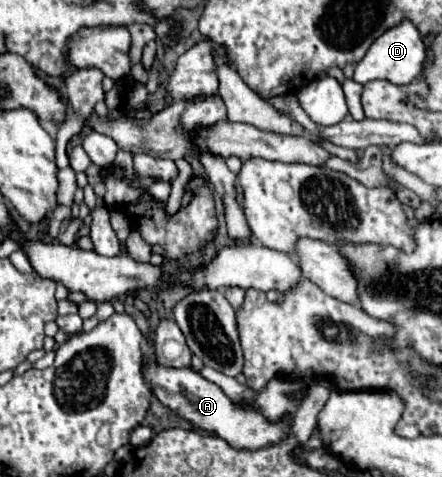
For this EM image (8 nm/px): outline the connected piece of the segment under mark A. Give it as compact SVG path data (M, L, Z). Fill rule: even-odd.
M151 344L147 346L143 370L145 370L145 378L151 382L153 394L157 396L157 400L161 404L171 408L179 418L191 422L193 426L217 434L219 438L223 438L225 442L229 442L237 450L251 450L253 452L253 450L269 448L269 446L275 446L291 436L291 430L289 430L293 426L291 416L283 416L281 420L271 422L263 416L261 410L253 408L251 404L233 402L217 384L205 380L199 372L195 372L191 368L165 368L165 366L155 364ZM171 388L191 388L191 392L177 396L177 394L171 394Z

